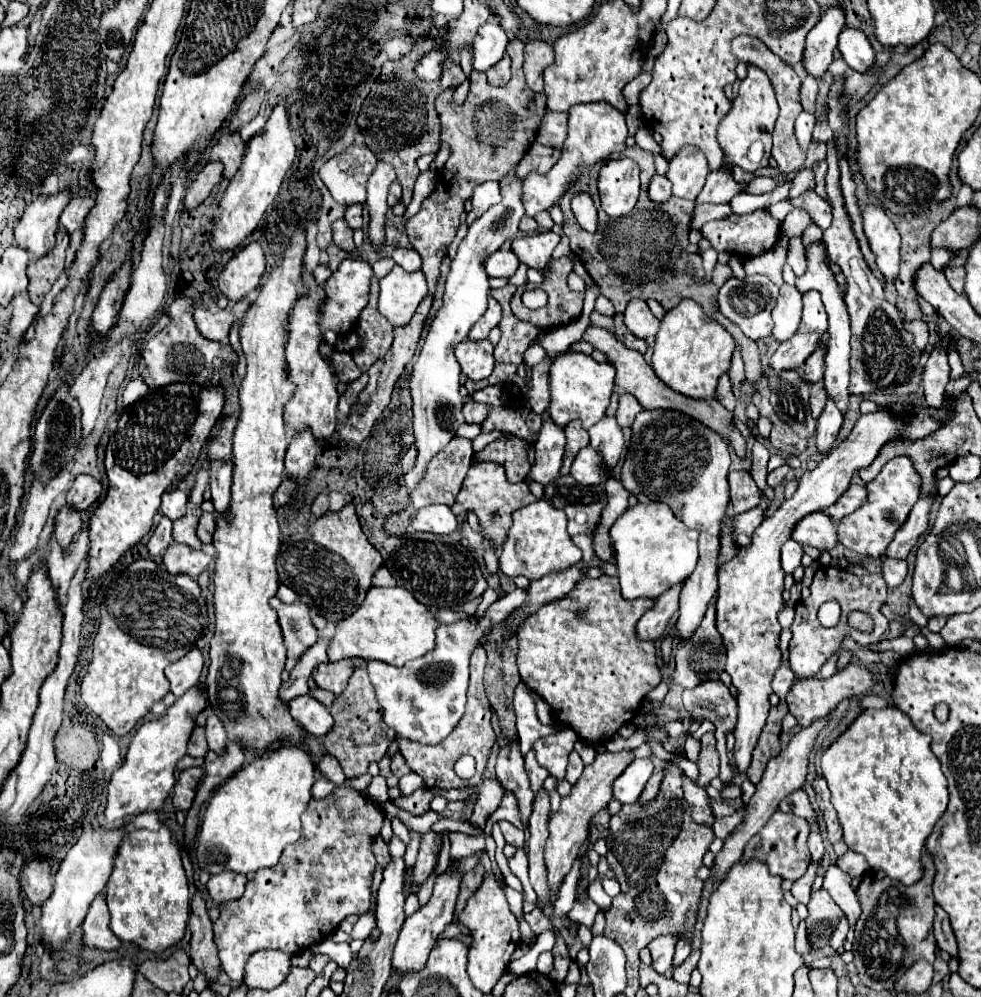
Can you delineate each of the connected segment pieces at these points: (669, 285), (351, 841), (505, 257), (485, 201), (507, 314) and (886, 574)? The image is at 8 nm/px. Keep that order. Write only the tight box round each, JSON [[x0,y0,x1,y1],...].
[[560,145,726,321],[214,785,384,981],[484,249,520,279],[466,181,500,225],[492,285,538,363],[882,557,908,587]]

